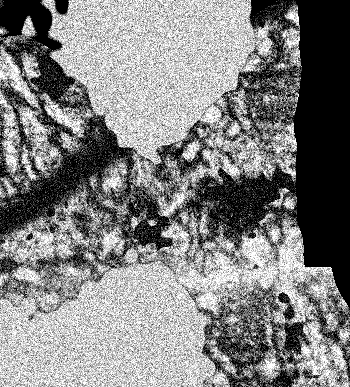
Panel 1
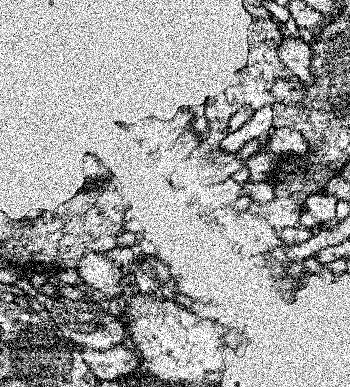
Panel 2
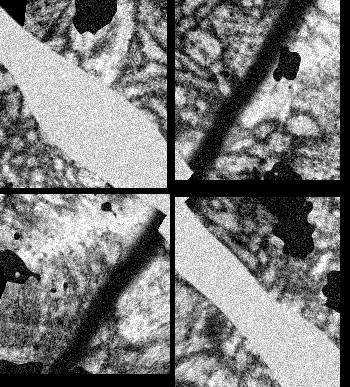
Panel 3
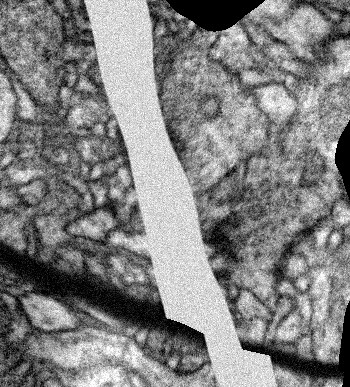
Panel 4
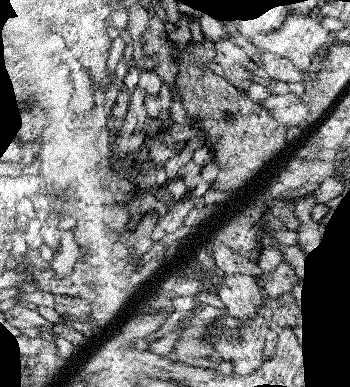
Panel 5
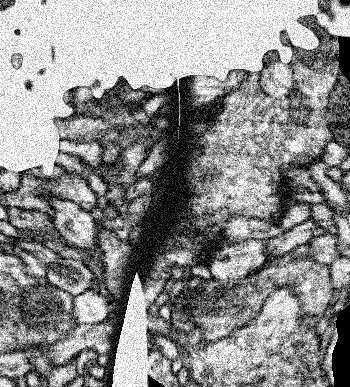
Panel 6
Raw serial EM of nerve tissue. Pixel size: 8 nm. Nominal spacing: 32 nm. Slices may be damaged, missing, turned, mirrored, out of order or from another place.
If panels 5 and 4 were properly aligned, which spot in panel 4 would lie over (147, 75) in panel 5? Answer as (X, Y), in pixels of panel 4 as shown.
(90, 100)

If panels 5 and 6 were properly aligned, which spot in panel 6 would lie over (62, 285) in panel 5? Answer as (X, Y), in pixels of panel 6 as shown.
(13, 198)

